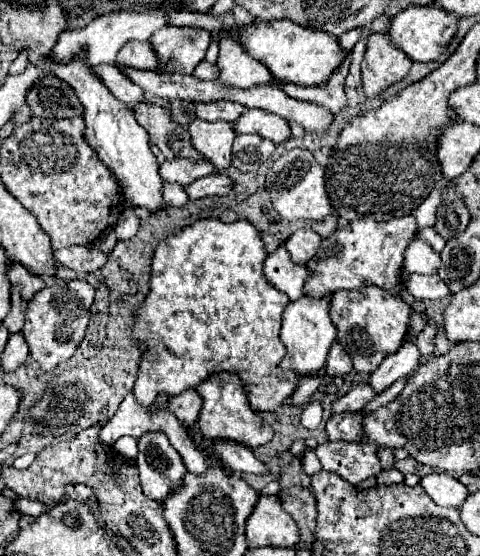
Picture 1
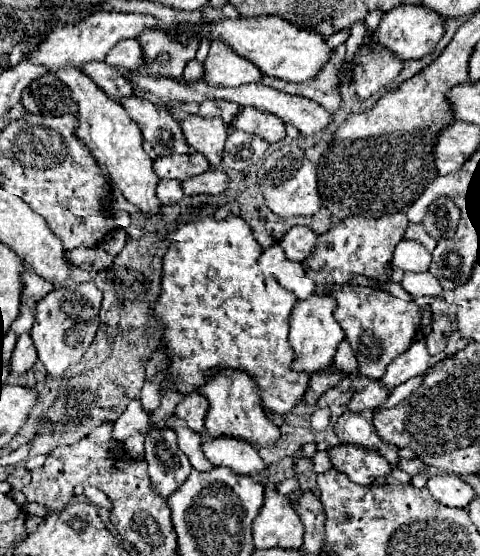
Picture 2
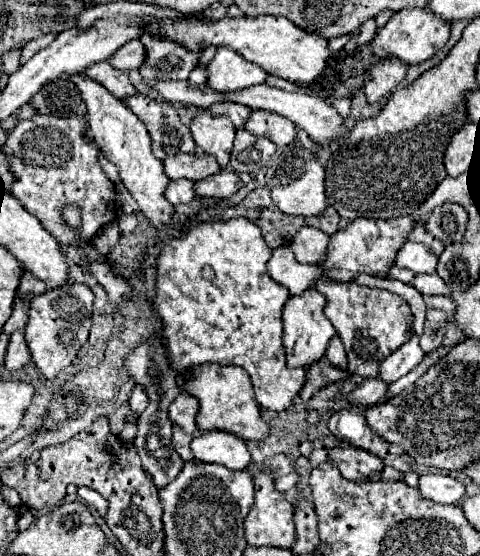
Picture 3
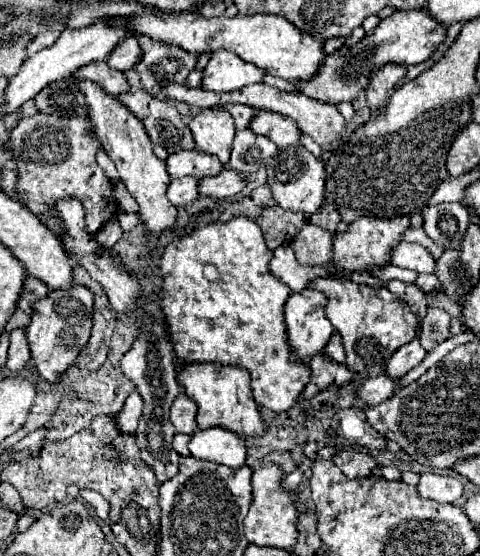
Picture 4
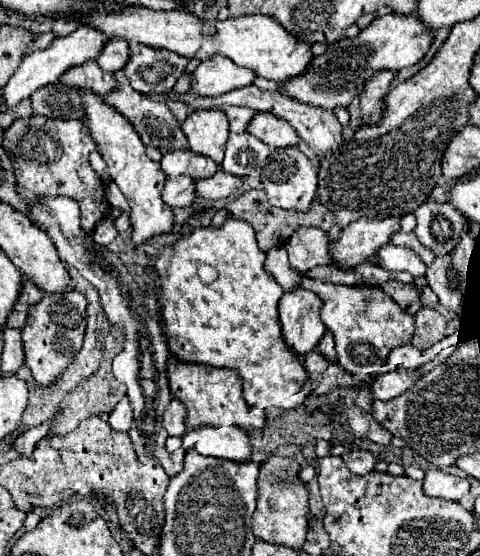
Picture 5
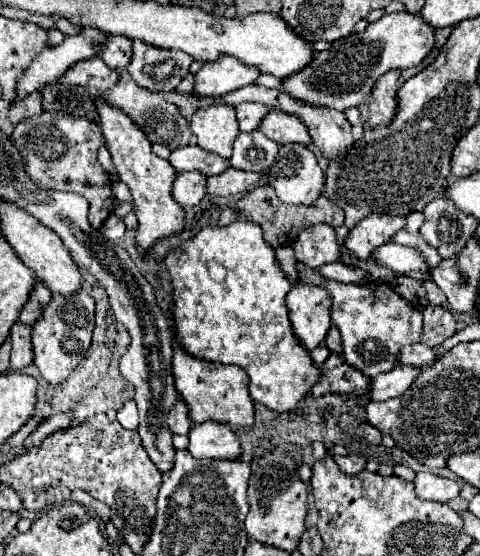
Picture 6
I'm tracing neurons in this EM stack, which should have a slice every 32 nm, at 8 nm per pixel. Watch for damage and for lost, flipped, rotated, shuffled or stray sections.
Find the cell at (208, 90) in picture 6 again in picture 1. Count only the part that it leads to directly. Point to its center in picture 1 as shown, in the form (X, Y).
(238, 68)

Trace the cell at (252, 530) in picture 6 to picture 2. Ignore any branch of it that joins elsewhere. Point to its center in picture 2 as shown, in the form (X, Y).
(277, 527)

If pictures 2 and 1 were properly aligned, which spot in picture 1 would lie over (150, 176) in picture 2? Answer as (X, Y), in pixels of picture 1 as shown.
(158, 178)

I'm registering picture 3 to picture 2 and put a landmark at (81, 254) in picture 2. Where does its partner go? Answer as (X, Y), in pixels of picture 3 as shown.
(73, 252)

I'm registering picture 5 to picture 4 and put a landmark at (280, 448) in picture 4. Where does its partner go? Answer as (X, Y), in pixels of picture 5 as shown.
(287, 446)

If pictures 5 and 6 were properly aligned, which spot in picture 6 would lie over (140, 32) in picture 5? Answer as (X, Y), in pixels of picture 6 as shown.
(147, 30)

